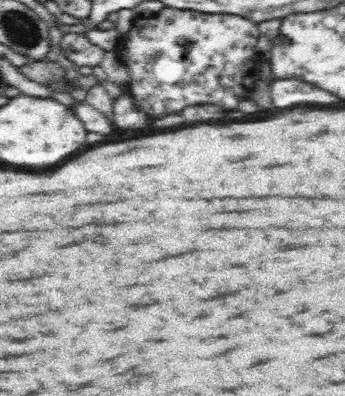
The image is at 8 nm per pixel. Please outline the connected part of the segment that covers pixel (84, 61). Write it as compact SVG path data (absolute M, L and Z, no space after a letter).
M67 33L61 39L60 48L65 58L77 66L99 66L106 55L101 45L93 45L84 33Z

